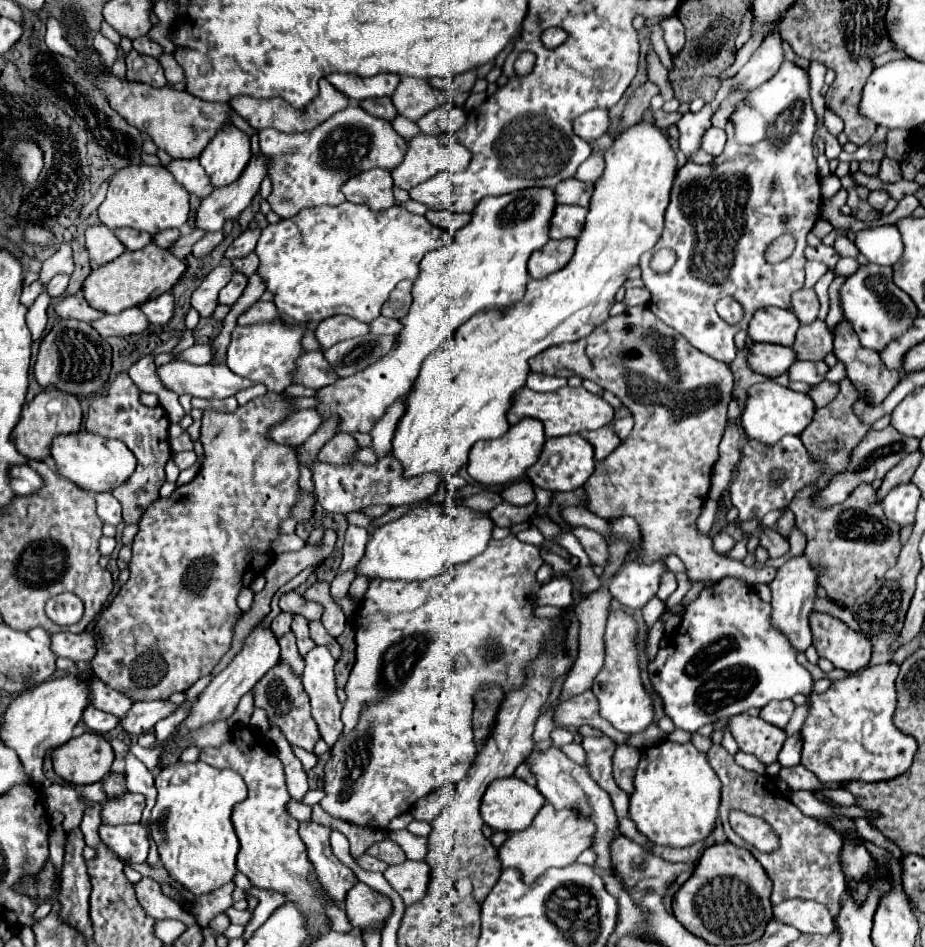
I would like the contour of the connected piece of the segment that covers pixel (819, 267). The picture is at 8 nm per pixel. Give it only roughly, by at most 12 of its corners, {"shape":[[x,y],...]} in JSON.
{"shape":[[823,262],[805,264],[805,288],[813,288],[815,282],[829,268]]}

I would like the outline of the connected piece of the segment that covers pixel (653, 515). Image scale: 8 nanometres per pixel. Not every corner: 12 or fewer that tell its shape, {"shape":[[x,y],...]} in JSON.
{"shape":[[647,306],[533,372],[589,378],[635,418],[583,484],[641,524],[641,560],[741,576],[697,518],[733,372]]}

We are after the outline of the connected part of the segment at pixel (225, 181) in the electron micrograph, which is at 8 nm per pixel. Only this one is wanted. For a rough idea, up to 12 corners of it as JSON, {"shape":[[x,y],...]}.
{"shape":[[225,128],[201,152],[213,188],[229,186],[247,168],[249,136]]}

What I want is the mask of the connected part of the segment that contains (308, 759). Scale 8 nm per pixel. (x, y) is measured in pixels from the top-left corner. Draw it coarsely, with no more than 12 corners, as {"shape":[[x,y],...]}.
{"shape":[[293,748],[305,770],[315,768],[319,758],[313,752]]}

